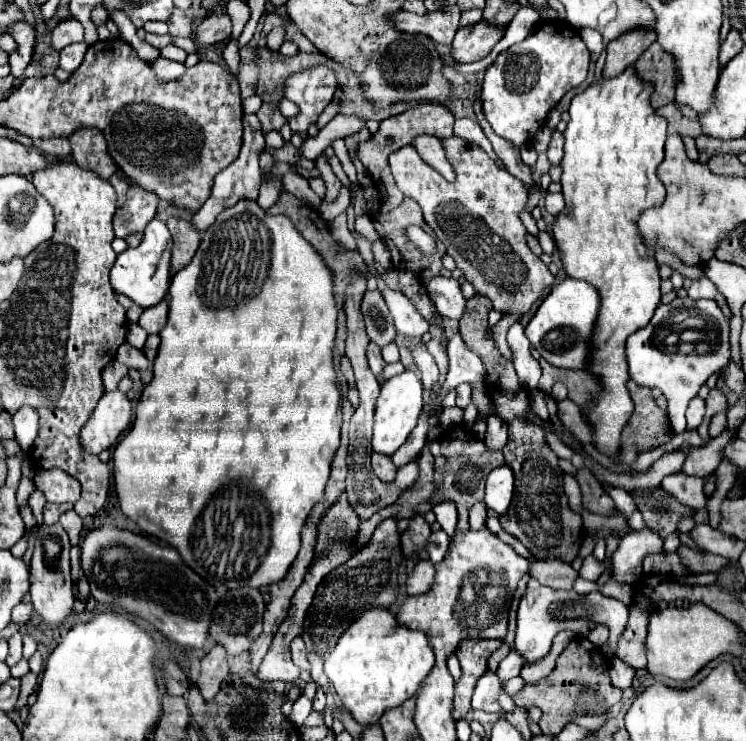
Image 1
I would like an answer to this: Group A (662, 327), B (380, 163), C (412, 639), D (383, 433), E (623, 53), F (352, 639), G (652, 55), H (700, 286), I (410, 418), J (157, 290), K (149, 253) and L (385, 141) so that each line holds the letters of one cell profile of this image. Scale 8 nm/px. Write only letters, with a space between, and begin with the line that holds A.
A
B L
C F
D I
E
G
H
J K

